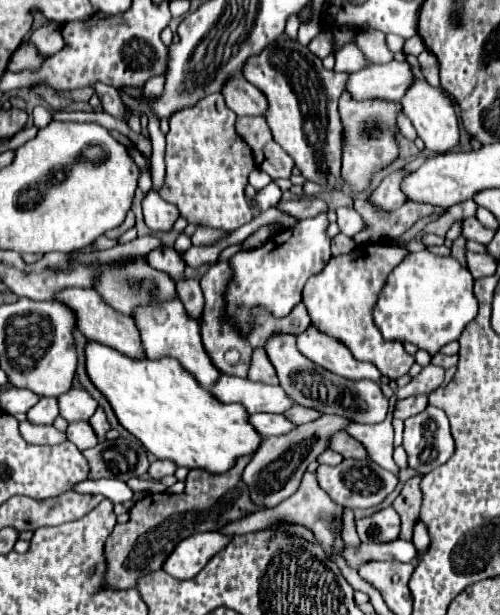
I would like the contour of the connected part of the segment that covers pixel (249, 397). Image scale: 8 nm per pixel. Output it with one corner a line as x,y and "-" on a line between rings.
226,374
222,376
222,380
218,380
218,384
210,392
224,404
240,402
242,406
246,406
250,414
256,412
284,414
294,406
294,400
280,386
270,386
270,384
252,382
248,378
226,376

